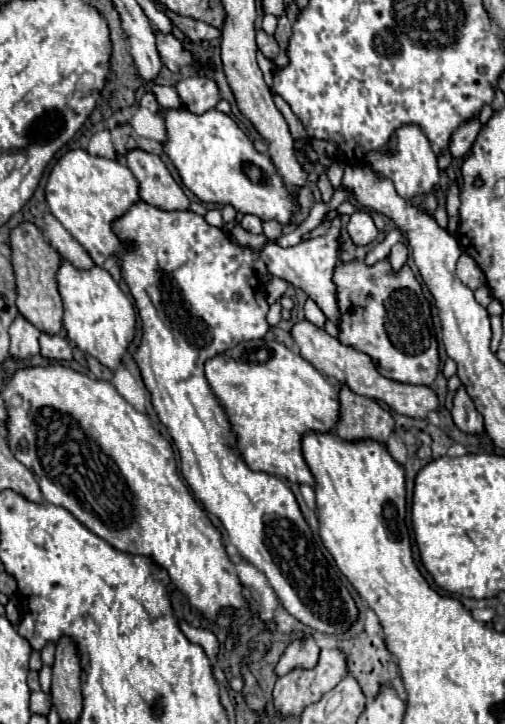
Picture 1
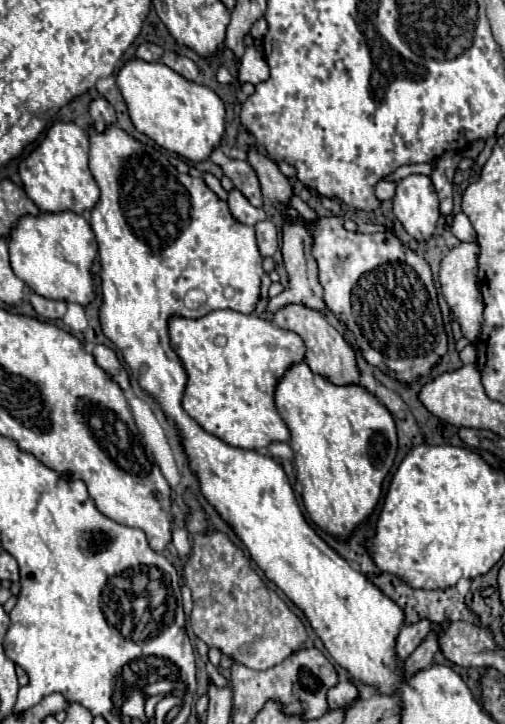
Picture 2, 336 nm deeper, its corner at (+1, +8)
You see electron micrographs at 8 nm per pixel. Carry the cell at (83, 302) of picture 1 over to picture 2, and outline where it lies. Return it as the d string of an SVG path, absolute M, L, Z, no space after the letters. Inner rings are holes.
M63 211L21 217L11 231L9 255L15 275L37 295L53 301L79 303L83 307L95 299L93 261L97 257L97 239L83 215Z

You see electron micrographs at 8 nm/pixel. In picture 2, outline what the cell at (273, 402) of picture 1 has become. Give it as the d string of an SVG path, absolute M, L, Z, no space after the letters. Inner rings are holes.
M225 309L195 321L173 317L169 337L189 377L183 409L207 433L239 449L265 449L273 441L289 441L289 429L275 407L275 387L293 365L305 361L305 343L299 335L257 315Z

